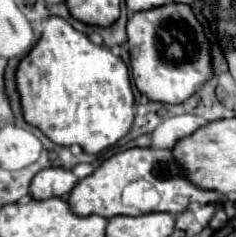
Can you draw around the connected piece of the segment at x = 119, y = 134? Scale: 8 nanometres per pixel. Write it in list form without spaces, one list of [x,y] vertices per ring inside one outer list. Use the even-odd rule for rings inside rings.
[[[56,17],[54,27],[42,31],[40,41],[34,49],[20,61],[16,71],[18,91],[22,97],[24,119],[38,127],[48,139],[58,145],[74,145],[78,143],[86,153],[100,153],[112,145],[116,145],[134,123],[134,93],[130,85],[130,75],[126,63],[116,57],[108,47],[94,45],[84,33],[76,31],[70,23]]]

